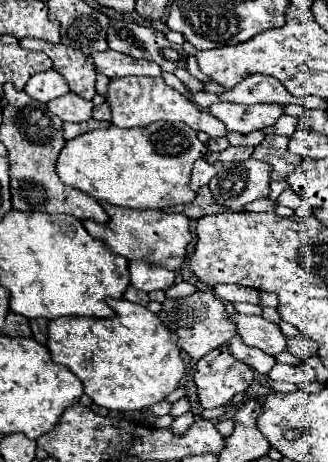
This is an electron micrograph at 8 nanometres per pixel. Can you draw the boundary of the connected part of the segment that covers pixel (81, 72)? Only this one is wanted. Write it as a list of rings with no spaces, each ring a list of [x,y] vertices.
[[[22,38],[20,46],[26,50],[38,50],[38,52],[48,54],[48,58],[54,62],[54,70],[66,78],[72,92],[76,92],[78,96],[82,96],[86,100],[94,98],[96,70],[86,54],[82,54],[80,50],[74,50],[70,46],[50,44],[46,40],[38,40],[38,38]]]

